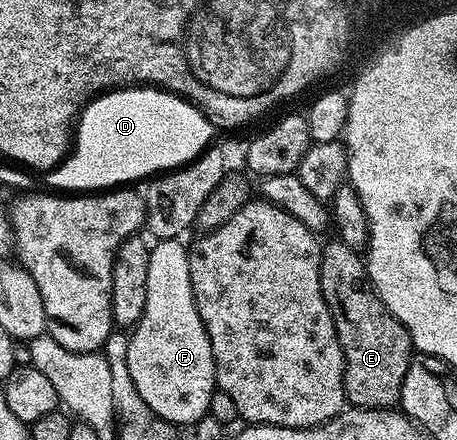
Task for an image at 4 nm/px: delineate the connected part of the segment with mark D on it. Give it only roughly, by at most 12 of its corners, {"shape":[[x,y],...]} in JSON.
{"shape":[[154,87],[92,99],[48,188],[91,193],[212,144],[196,104]]}

